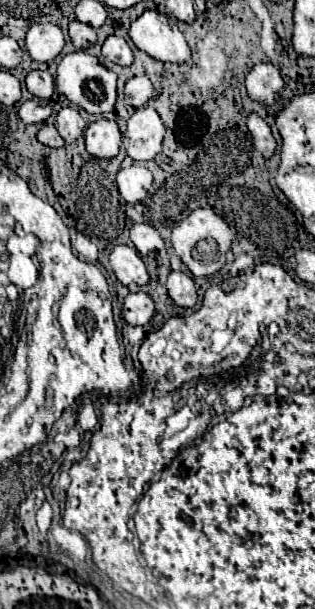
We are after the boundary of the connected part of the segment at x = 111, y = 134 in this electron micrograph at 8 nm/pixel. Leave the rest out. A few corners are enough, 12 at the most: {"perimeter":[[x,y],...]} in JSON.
{"perimeter":[[99,118],[85,130],[87,152],[113,158],[121,148],[115,120]]}

